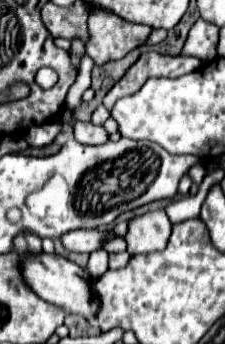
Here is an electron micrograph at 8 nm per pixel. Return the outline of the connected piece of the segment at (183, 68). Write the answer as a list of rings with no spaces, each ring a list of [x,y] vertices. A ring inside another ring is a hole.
[[[144,52],[138,58],[138,62],[122,76],[122,80],[116,82],[116,86],[106,94],[104,106],[108,110],[114,108],[118,98],[136,94],[144,86],[144,82],[152,76],[158,76],[158,78],[184,76],[188,72],[188,64],[192,68],[192,62],[188,62],[186,56],[166,56],[158,52]]]

